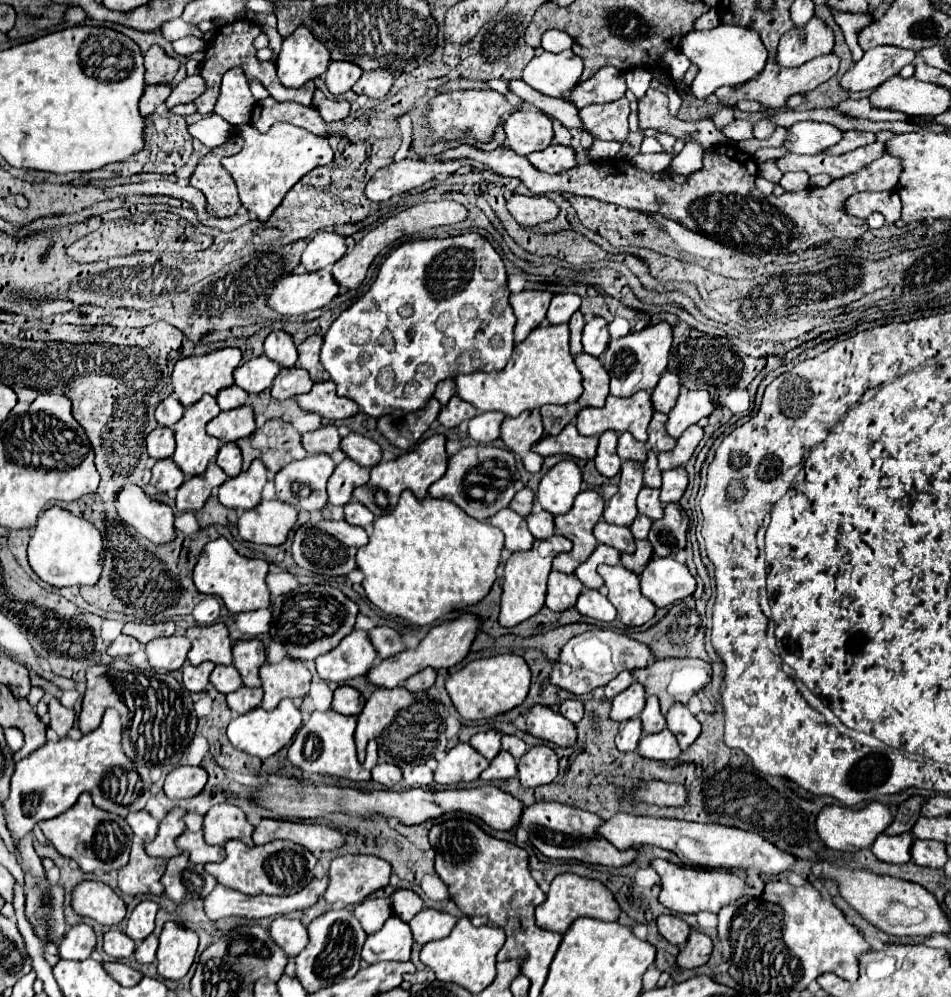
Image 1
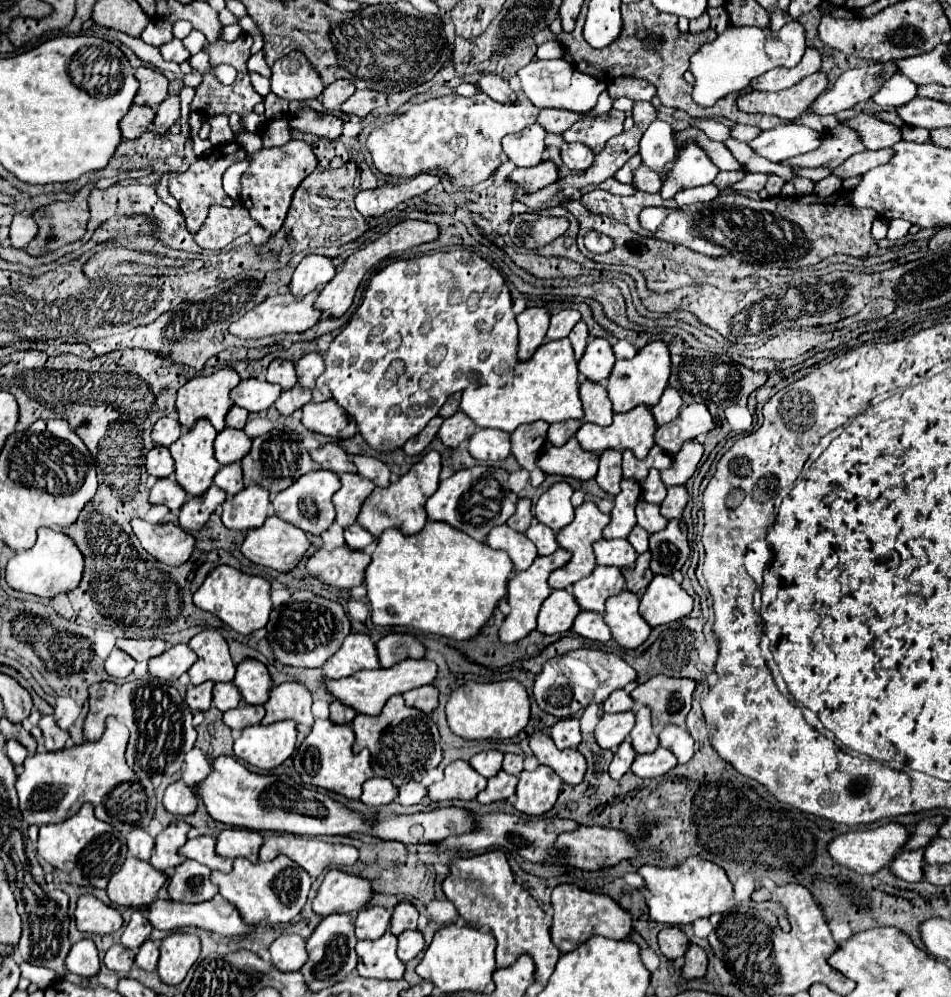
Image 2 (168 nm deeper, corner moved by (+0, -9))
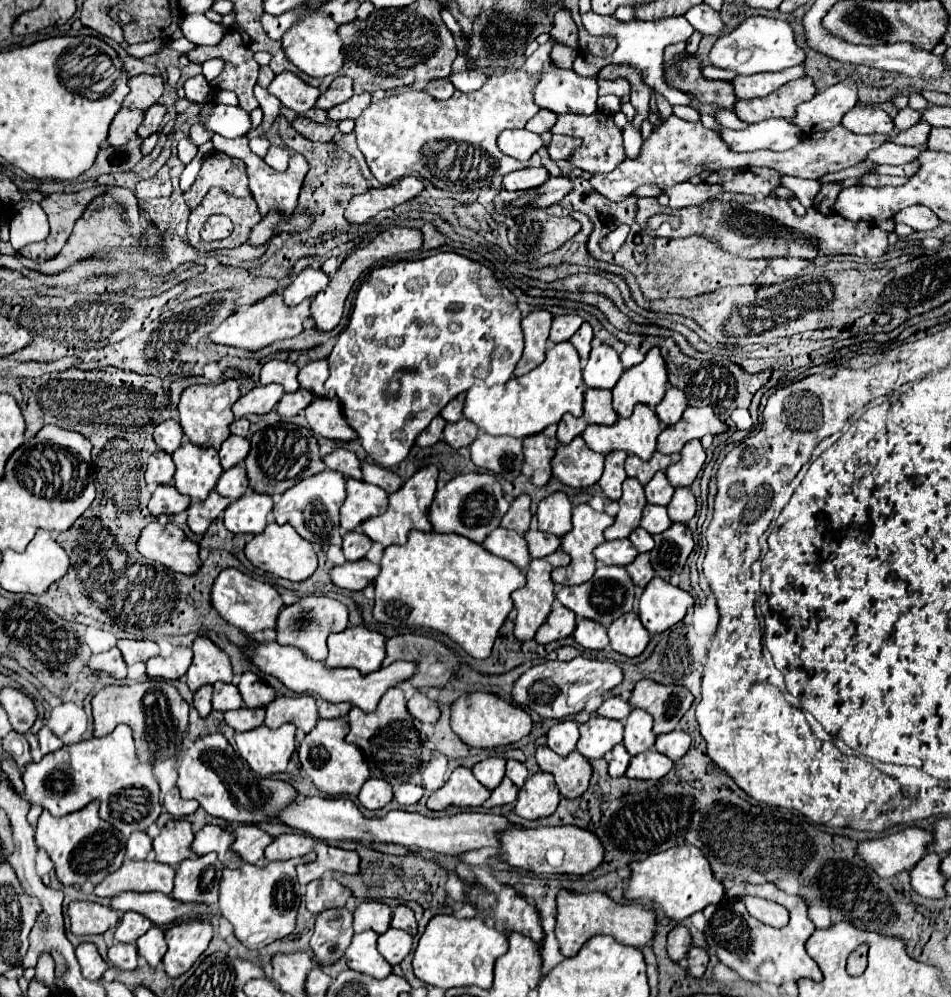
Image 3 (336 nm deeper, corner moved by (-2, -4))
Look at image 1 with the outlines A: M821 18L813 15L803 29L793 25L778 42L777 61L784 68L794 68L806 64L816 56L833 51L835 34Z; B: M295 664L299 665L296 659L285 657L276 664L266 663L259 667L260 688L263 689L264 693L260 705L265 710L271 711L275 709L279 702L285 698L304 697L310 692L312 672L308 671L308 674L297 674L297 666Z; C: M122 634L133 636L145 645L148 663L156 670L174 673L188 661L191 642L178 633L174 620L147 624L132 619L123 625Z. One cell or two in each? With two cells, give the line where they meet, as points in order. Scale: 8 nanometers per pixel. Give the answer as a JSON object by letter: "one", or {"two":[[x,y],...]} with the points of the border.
{"A":"one","B":"one","C":{"two":[[177,633],[155,637],[145,645]]}}

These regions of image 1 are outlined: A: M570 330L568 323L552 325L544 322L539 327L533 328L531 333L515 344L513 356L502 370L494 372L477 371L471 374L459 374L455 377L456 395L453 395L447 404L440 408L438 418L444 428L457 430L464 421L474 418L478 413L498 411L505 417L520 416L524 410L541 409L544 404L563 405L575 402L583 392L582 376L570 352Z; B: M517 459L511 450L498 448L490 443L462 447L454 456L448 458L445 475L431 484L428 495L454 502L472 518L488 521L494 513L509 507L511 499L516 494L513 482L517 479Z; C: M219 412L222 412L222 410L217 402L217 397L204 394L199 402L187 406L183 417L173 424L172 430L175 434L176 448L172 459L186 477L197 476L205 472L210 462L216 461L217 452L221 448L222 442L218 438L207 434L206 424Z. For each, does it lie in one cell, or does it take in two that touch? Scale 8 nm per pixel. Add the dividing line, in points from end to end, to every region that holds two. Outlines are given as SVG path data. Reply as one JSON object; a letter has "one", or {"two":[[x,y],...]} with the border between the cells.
{"A":{"two":[[456,395],[458,394],[468,401],[478,412]]},"B":"one","C":"one"}

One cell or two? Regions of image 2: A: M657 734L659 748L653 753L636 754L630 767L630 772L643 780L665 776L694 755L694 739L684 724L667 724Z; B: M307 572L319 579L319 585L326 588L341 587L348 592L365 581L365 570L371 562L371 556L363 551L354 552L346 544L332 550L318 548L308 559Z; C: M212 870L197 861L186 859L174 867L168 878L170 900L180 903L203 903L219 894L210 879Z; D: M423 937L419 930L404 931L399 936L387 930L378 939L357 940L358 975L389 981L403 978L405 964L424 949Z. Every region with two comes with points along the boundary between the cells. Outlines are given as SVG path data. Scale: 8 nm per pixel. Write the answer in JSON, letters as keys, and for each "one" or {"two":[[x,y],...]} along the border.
{"A":{"two":[[659,746],[664,746],[678,763]]},"B":"one","C":"one","D":{"two":[[397,936],[396,956],[404,964]]}}

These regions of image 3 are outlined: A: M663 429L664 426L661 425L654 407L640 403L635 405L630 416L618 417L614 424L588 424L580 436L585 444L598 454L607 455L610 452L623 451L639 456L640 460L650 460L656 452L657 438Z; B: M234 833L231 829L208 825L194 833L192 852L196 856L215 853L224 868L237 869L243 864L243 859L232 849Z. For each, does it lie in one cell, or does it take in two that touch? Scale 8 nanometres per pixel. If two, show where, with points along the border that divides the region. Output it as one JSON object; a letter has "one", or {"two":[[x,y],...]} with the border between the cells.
{"A":"one","B":"one"}

